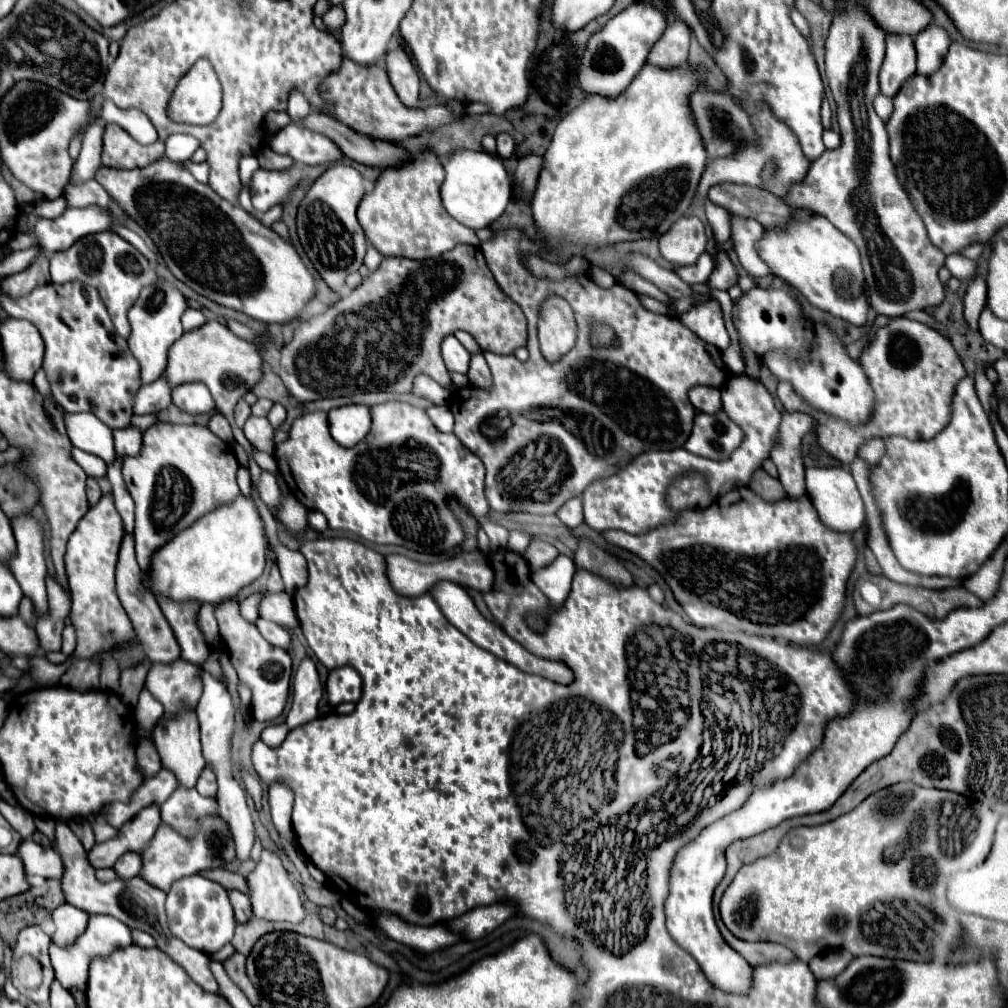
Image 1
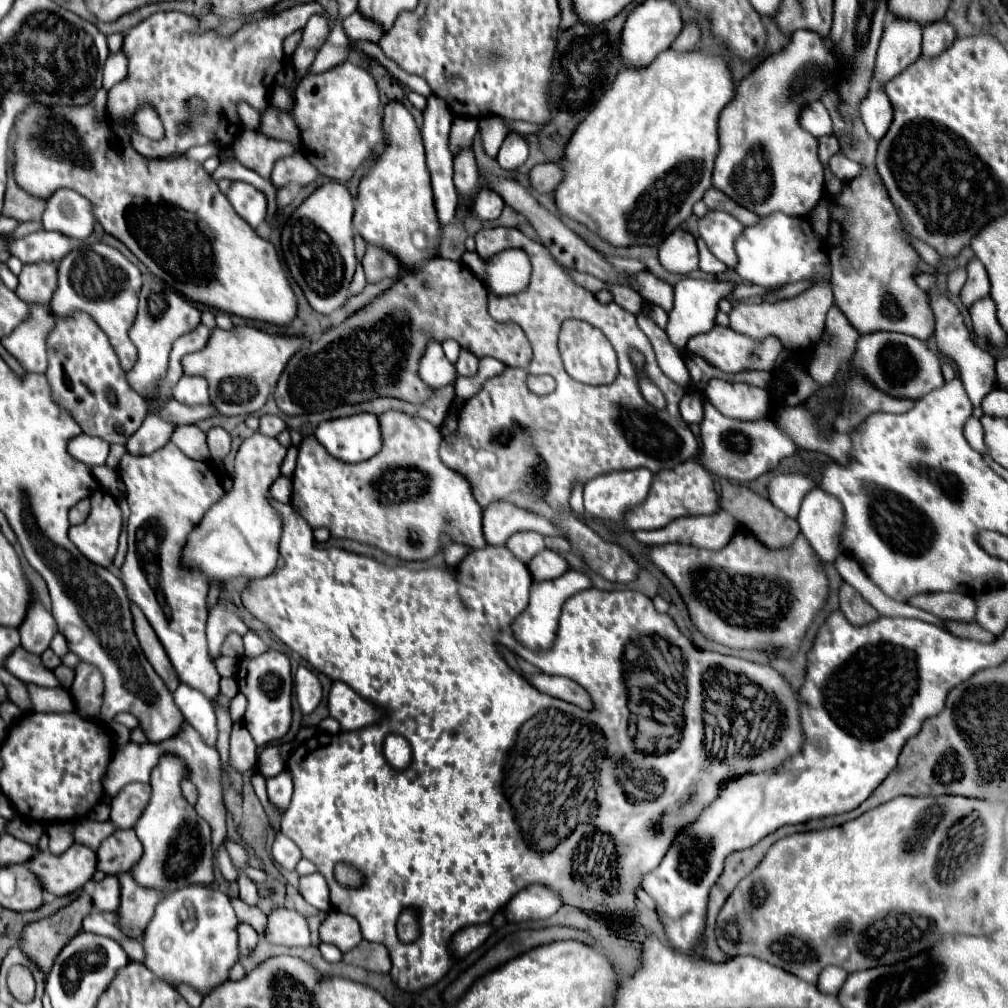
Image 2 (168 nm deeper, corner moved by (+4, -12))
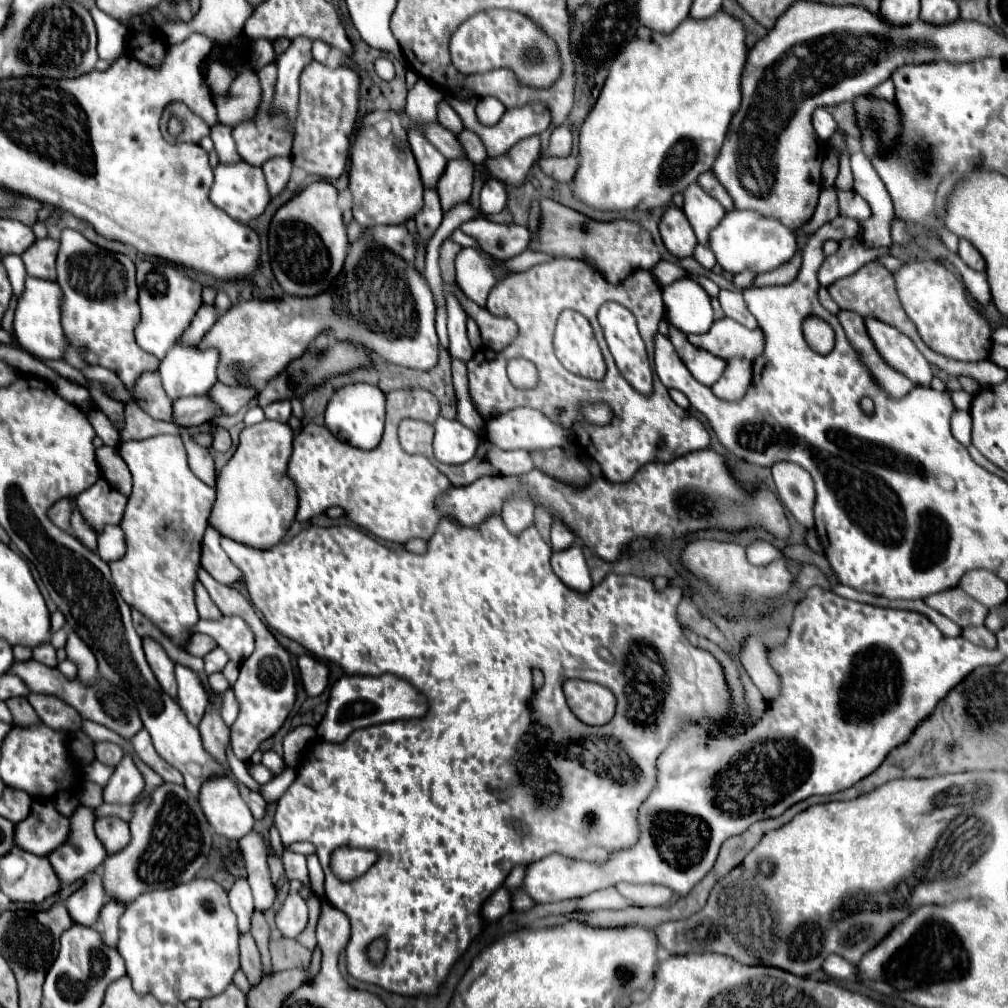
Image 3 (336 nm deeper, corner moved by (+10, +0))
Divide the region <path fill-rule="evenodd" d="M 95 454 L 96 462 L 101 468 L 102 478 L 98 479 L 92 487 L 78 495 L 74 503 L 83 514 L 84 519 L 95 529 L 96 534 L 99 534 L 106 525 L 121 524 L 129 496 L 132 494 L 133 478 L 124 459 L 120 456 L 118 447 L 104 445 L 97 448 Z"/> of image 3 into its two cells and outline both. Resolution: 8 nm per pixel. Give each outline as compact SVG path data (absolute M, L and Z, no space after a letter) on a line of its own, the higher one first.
M104 445L97 448L95 454L96 462L101 468L102 477L114 489L126 496L130 496L133 489L133 478L124 459L120 456L119 448Z
M105 478L75 498L74 503L99 534L106 525L119 525L125 515L129 496L114 489Z

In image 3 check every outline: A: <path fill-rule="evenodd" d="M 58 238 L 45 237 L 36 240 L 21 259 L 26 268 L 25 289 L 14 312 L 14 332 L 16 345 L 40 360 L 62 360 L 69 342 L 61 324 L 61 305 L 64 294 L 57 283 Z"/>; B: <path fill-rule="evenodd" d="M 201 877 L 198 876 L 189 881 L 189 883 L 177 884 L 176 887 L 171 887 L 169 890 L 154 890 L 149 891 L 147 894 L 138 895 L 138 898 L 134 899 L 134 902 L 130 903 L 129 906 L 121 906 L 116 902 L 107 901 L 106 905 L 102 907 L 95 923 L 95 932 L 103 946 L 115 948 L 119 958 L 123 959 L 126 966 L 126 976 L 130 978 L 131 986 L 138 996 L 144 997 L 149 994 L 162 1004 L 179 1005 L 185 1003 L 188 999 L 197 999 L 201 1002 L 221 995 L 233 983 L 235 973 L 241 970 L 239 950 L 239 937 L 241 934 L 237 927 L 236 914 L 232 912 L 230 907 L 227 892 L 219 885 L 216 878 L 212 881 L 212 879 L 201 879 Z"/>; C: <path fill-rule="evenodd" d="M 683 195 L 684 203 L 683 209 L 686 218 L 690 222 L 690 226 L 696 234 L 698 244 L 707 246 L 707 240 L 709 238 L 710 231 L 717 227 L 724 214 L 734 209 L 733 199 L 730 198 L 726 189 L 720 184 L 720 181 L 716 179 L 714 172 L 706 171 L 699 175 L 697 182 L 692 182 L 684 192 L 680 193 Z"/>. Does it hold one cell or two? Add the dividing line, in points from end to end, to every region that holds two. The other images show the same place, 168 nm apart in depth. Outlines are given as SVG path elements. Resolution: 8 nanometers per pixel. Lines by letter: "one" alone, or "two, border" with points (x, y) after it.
A: two, border (27, 276), (42, 278), (56, 280)
B: two, border (125, 906), (118, 920), (118, 938), (115, 948)
C: two, border (697, 181), (697, 184), (726, 211)

